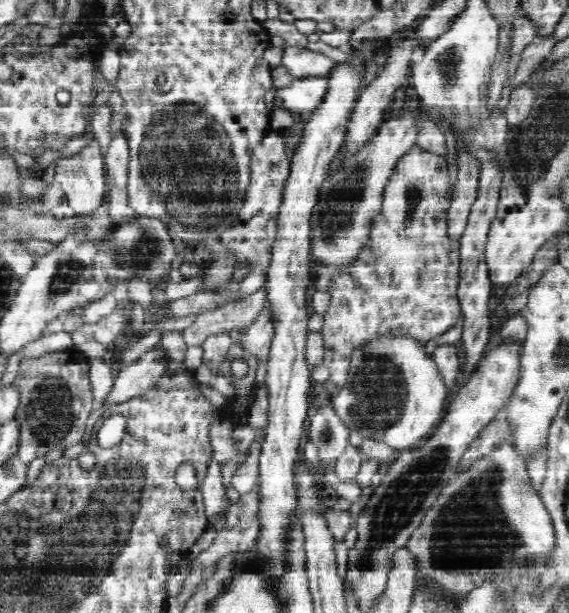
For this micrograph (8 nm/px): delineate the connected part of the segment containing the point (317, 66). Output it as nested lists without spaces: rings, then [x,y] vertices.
[[[286,45],[282,54],[282,64],[296,79],[329,75],[338,63],[333,58],[321,54],[321,52]]]

